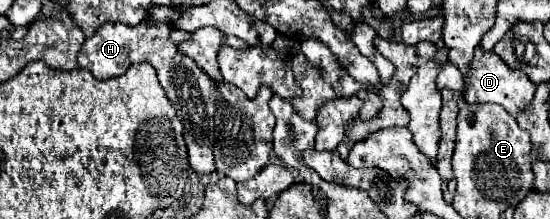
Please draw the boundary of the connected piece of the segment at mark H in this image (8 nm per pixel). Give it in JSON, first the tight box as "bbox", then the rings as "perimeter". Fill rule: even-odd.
{"bbox":[78,21,220,175],"perimeter":[[[142,21],[134,27],[128,27],[124,23],[104,23],[96,29],[96,33],[90,39],[82,43],[78,63],[80,67],[88,69],[96,79],[118,77],[126,73],[128,65],[134,63],[150,63],[156,69],[160,85],[164,87],[166,97],[176,109],[178,119],[184,123],[184,139],[188,145],[188,159],[192,169],[198,175],[214,173],[214,113],[220,95],[216,83],[194,63],[194,59],[182,55],[176,49],[176,43],[170,41],[170,27],[166,23]]]}

